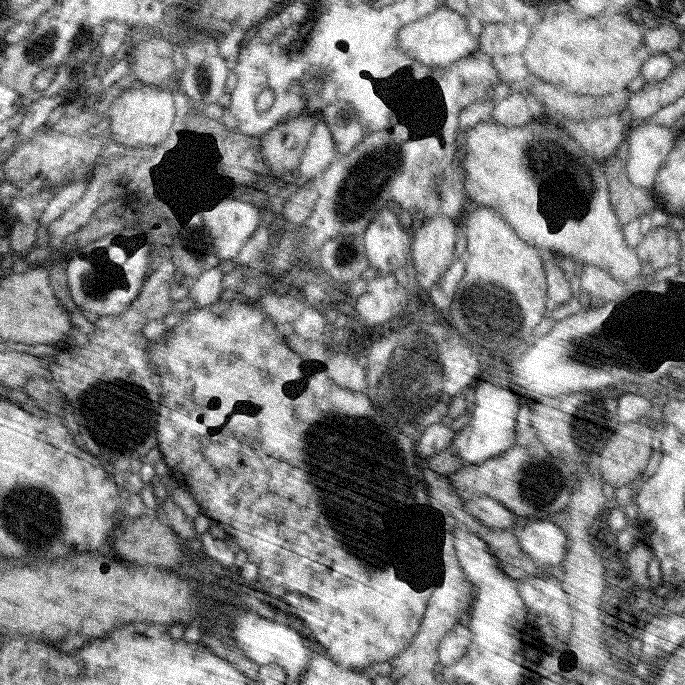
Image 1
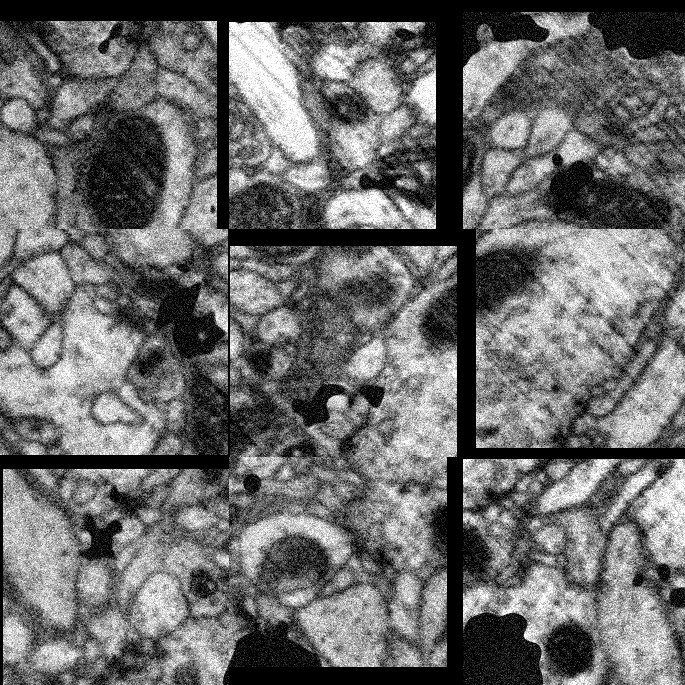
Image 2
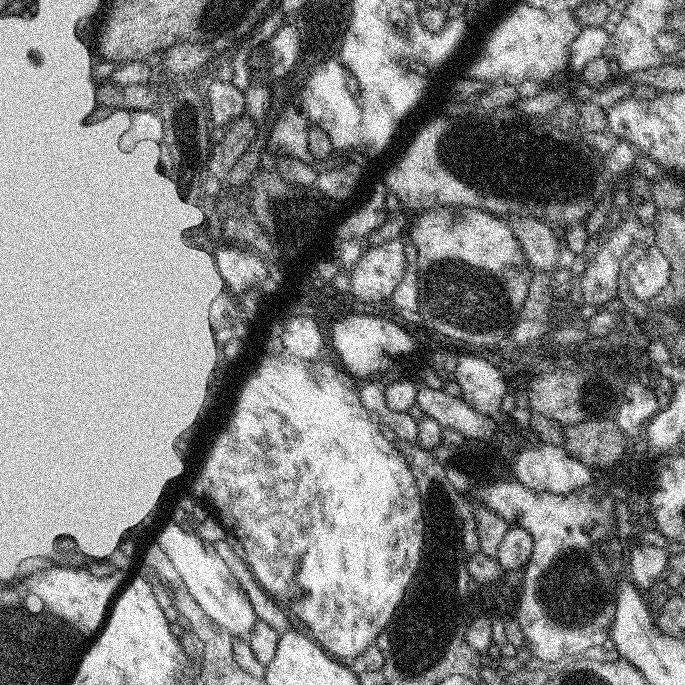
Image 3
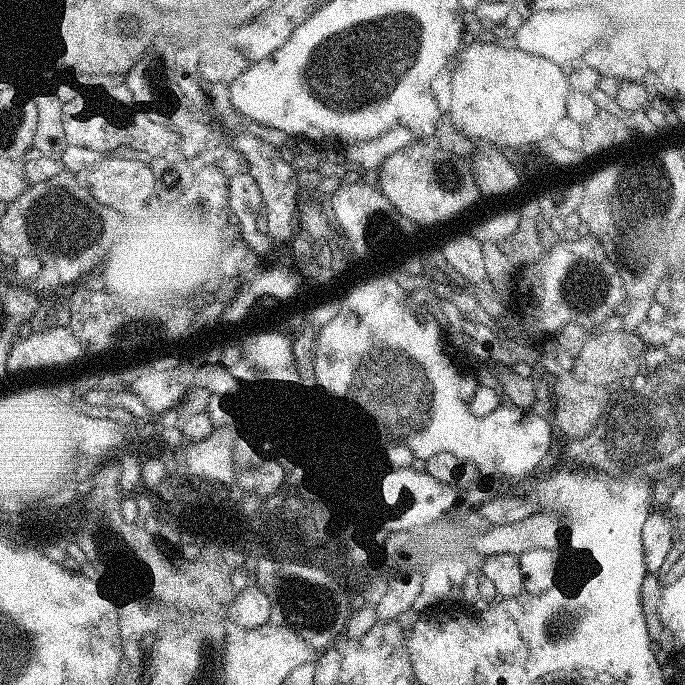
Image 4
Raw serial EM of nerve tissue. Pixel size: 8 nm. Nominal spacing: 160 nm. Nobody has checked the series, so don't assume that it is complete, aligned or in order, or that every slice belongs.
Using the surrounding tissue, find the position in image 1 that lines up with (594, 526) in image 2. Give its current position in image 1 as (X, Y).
(130, 559)

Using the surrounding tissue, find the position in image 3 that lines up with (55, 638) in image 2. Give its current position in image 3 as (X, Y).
(105, 32)

